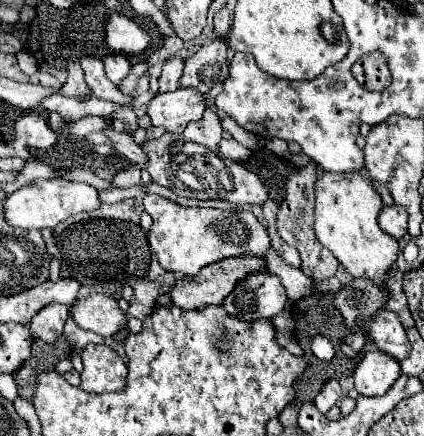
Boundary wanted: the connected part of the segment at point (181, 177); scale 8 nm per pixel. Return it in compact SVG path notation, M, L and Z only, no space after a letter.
M213 103L205 109L203 119L187 125L187 129L181 135L165 133L159 139L141 143L141 149L147 155L147 165L143 169L151 175L155 183L175 191L181 197L225 199L239 205L263 205L269 195L261 179L255 173L247 171L243 165L219 157L217 143L221 135L221 117Z

